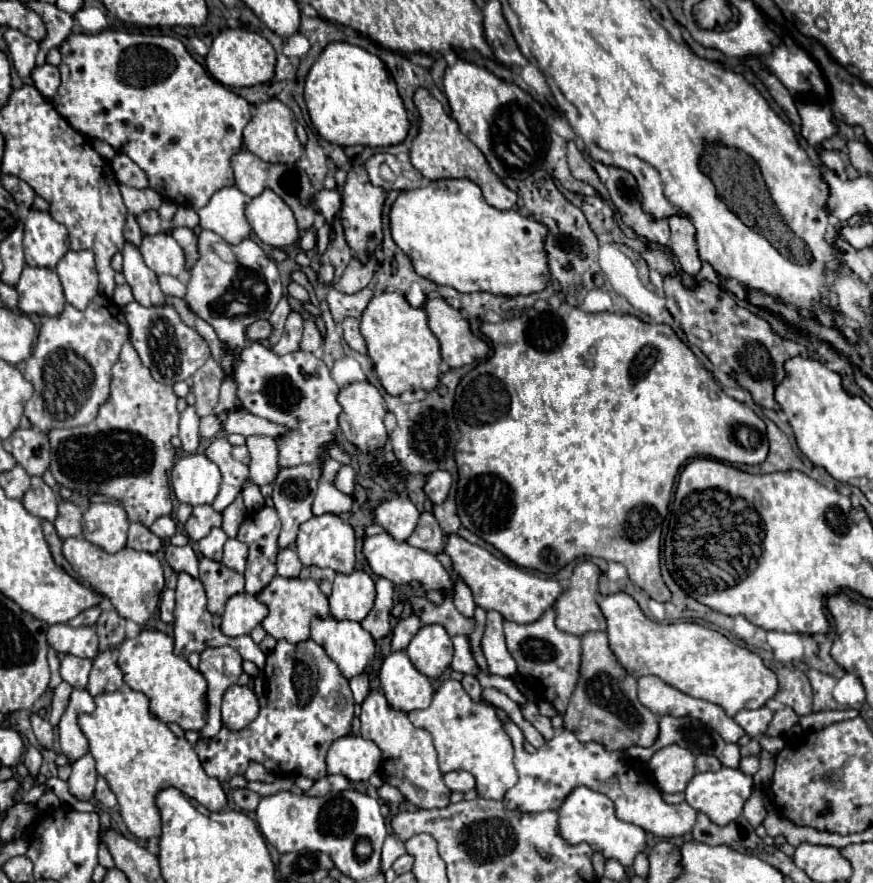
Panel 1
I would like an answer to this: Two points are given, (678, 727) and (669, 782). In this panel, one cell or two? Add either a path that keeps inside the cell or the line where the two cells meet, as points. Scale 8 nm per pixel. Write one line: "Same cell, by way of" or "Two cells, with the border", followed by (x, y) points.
Two cells, with the border (646, 763), (650, 761), (656, 750), (670, 746), (670, 744), (678, 744), (678, 746), (690, 750), (695, 755)

